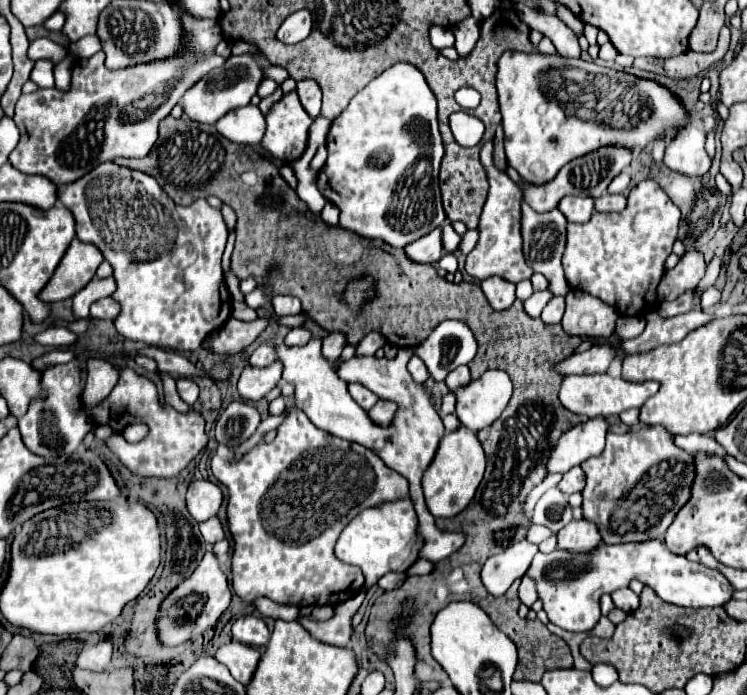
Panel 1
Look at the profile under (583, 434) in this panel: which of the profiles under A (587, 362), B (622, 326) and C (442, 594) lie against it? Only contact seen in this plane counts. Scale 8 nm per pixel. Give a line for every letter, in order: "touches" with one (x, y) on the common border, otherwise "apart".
A: apart
B: apart
C: touches (557, 440)

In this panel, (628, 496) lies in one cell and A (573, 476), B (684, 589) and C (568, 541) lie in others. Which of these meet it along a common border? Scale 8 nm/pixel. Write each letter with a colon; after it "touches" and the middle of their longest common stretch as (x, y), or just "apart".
A: touches (584, 478)
B: touches (630, 541)
C: touches (596, 526)

